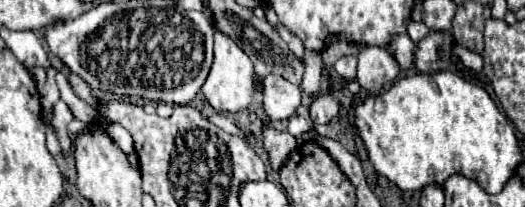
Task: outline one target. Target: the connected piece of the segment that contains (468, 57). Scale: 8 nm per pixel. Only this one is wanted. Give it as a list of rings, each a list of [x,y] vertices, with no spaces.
[[[453,44],[453,54],[455,54],[455,56],[459,56],[459,58],[461,58],[461,62],[463,62],[467,68],[475,70],[475,72],[479,72],[479,70],[481,70],[481,66],[483,66],[483,60],[481,60],[481,56],[479,56],[479,54],[475,54],[475,52],[467,50],[467,48],[461,48],[459,44]]]

